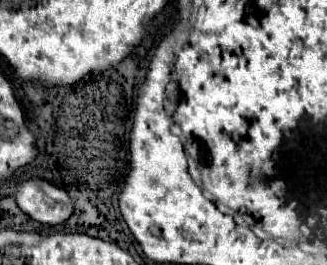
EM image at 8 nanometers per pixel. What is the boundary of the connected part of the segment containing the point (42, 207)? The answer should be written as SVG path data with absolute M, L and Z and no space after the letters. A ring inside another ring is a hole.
M28 179L20 183L16 203L26 215L42 225L60 225L74 213L74 201L68 193L44 179Z

